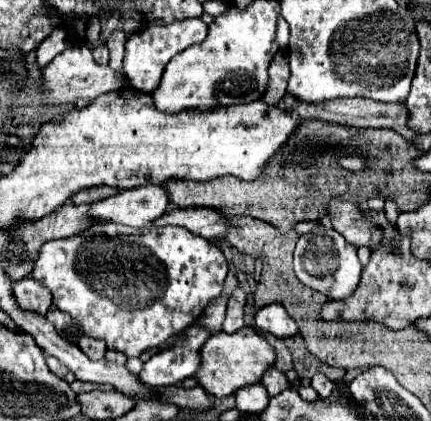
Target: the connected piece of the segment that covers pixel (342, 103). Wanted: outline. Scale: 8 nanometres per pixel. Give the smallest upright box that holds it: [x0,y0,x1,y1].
[283,95,415,141]

